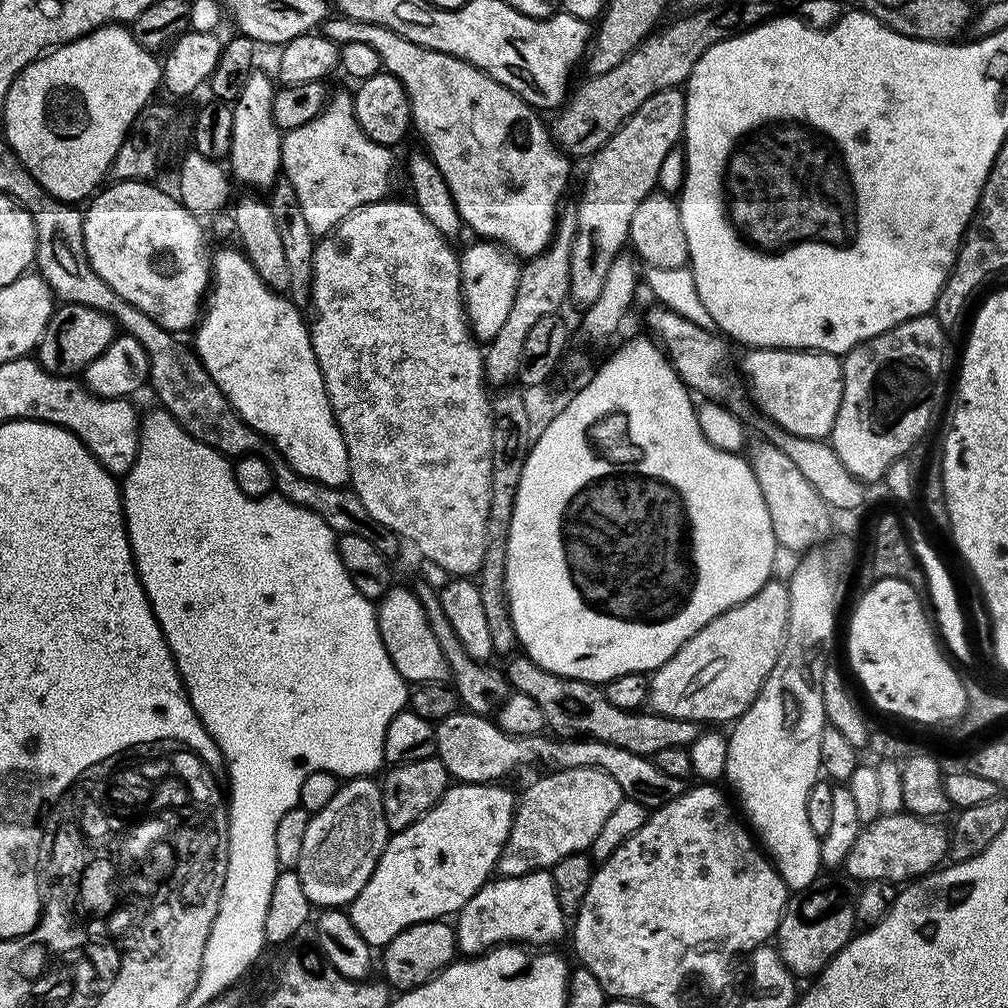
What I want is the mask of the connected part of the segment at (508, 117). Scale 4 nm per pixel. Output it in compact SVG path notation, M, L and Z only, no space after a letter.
M329 18L322 25L322 34L326 38L335 40L337 44L349 44L350 42L366 42L377 52L383 71L388 72L394 78L398 78L398 82L402 82L402 86L406 90L406 94L412 103L412 122L414 125L415 135L420 135L423 147L426 149L432 161L438 166L438 170L442 174L442 178L446 178L446 186L450 186L450 194L454 198L454 206L458 210L461 221L465 225L468 224L477 232L477 237L483 238L488 242L503 244L509 252L520 258L531 258L541 255L547 248L552 235L556 233L556 221L562 211L560 199L564 196L564 191L568 188L568 175L571 174L572 168L569 157L560 151L547 123L540 121L541 113L533 108L531 104L527 104L518 94L514 94L506 86L502 86L494 78L490 78L482 70L478 70L474 66L467 64L465 60L454 58L450 54L442 54L438 50L426 50L422 46L418 46L414 42L410 42L410 38L402 38L402 34L394 34L394 30L386 30L386 26L374 26L370 22L358 22L357 20L346 20L343 18Z

